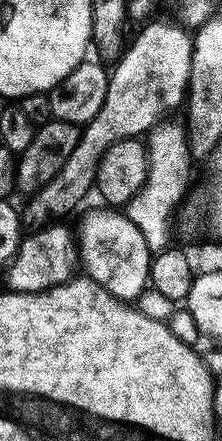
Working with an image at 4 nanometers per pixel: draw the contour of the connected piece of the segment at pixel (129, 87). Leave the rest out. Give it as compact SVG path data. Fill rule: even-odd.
M148 23L144 28L141 29L140 36L138 36L136 40L134 40L134 38L131 40L131 43L125 48L124 54L122 57L120 57L119 61L115 64L115 67L109 74L108 88L106 89L106 101L102 101L102 109L98 109L98 113L95 115L95 117L88 123L83 124L82 130L80 132L80 140L74 149L74 153L70 153L70 157L66 157L66 161L62 165L62 169L59 171L59 173L57 173L57 175L52 179L48 180L47 183L43 184L39 190L37 190L40 192L38 192L37 195L25 205L24 211L22 207L22 223L25 228L31 229L33 232L41 231L45 227L55 224L57 221L66 220L64 218L66 218L67 215L70 214L71 211L74 210L75 207L87 197L88 190L90 192L93 190L96 181L96 170L100 164L101 157L104 156L104 151L106 149L110 149L110 145L114 145L118 141L122 141L123 139L135 139L137 137L143 136L145 133L151 132L153 128L155 128L157 124L159 124L161 120L167 116L164 114L167 113L168 107L176 107L179 105L180 101L182 103L185 100L185 97L190 91L190 80L192 77L192 41L193 36L189 34L185 28L175 25L174 23L173 25L170 23Z

